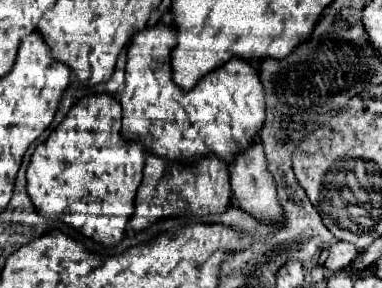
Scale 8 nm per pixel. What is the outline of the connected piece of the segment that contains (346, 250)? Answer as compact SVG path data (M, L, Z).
M333 242L329 246L329 258L325 262L325 268L331 272L337 272L339 268L347 266L355 258L355 246L349 242Z

